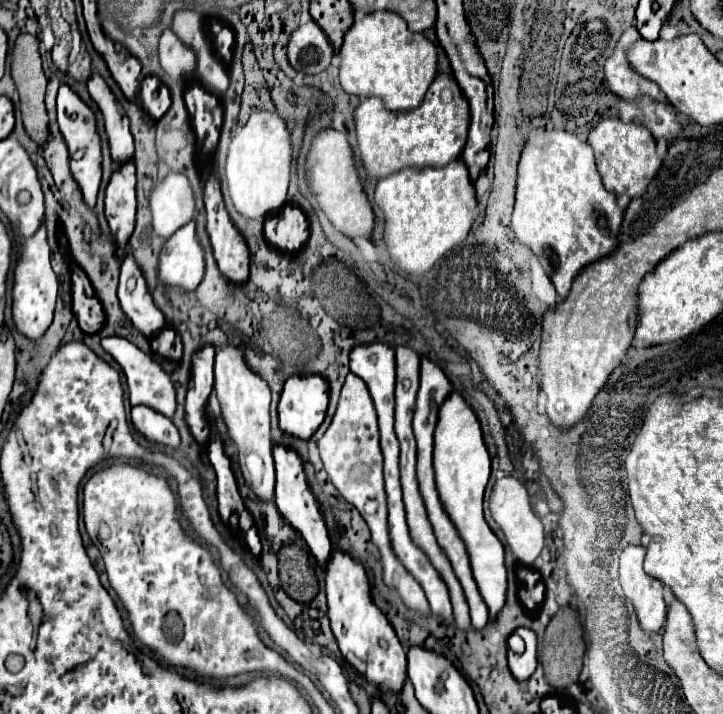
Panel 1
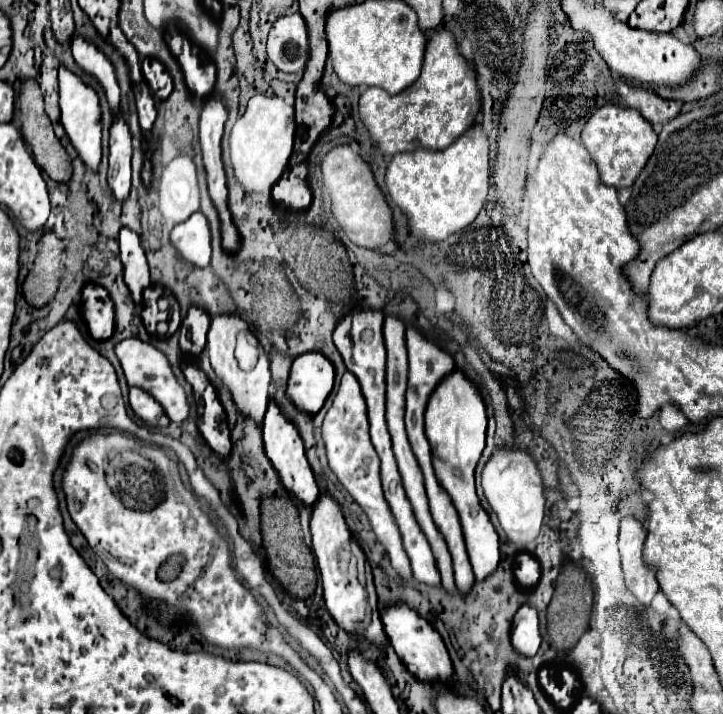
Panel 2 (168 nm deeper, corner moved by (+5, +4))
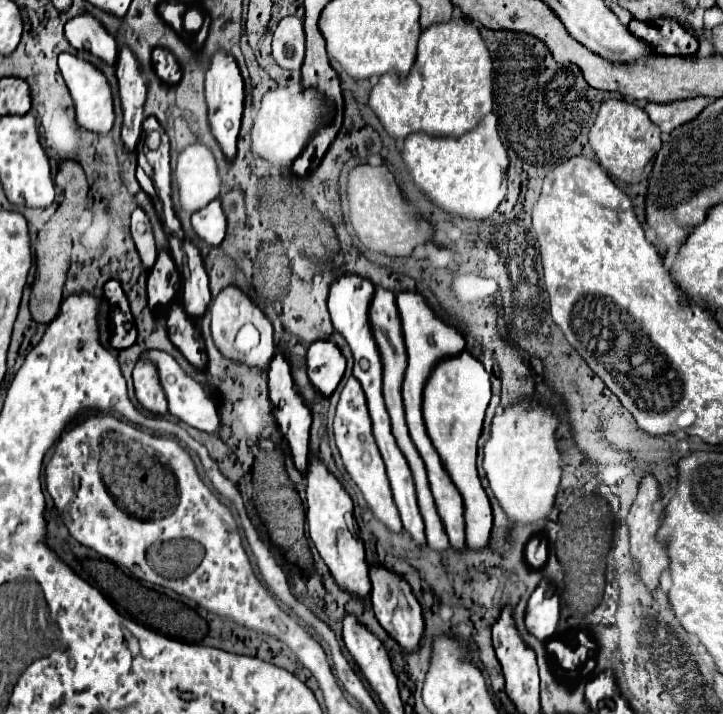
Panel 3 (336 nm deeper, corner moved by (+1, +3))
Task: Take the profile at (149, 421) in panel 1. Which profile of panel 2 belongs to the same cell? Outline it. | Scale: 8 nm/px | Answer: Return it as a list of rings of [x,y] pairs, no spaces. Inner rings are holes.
[[[131,387],[129,389],[129,405],[147,423],[157,425],[157,427],[169,425],[169,417],[165,415],[163,407],[147,391],[143,391],[139,387]]]

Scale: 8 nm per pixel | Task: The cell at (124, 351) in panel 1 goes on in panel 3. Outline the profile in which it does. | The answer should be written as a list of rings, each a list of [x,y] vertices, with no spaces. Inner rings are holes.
[[[145,350],[141,352],[139,356],[141,360],[149,360],[155,364],[157,368],[157,376],[159,376],[159,382],[165,390],[165,396],[167,396],[167,402],[169,402],[169,412],[173,416],[177,416],[181,422],[197,428],[197,430],[203,430],[203,432],[209,432],[209,434],[215,434],[221,418],[219,418],[219,408],[217,404],[213,402],[213,398],[209,396],[209,392],[197,384],[193,378],[189,378],[181,366],[175,362],[175,358],[163,350]]]

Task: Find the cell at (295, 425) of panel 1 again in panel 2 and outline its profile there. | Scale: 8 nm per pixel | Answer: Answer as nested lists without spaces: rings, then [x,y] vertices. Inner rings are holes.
[[[303,353],[293,359],[287,395],[291,397],[295,407],[301,407],[301,411],[315,415],[331,393],[333,379],[335,367],[323,353]]]

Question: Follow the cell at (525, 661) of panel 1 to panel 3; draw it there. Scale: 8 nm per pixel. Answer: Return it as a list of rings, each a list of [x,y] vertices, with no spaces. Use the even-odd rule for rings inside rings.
[[[543,580],[537,590],[531,594],[525,612],[525,626],[537,640],[547,640],[553,636],[557,622],[559,622],[559,596],[547,598],[545,592],[549,590],[549,582]]]

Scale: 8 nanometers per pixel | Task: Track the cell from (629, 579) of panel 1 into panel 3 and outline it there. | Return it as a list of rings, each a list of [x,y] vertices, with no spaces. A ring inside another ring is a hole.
[[[645,476],[639,486],[639,494],[627,514],[627,528],[629,528],[629,546],[635,562],[639,564],[639,576],[647,590],[657,590],[659,588],[659,578],[669,566],[669,558],[665,554],[665,548],[655,540],[655,534],[659,530],[659,512],[653,510],[653,502],[659,500],[659,486],[653,476]]]

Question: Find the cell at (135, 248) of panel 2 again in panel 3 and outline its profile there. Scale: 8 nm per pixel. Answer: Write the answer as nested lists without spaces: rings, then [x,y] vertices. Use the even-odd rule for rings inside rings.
[[[137,208],[131,214],[131,236],[133,236],[135,248],[139,252],[141,264],[145,266],[145,270],[151,270],[155,264],[155,258],[157,258],[157,248],[155,248],[155,238],[153,238],[149,218],[145,216],[145,212],[141,208]]]

